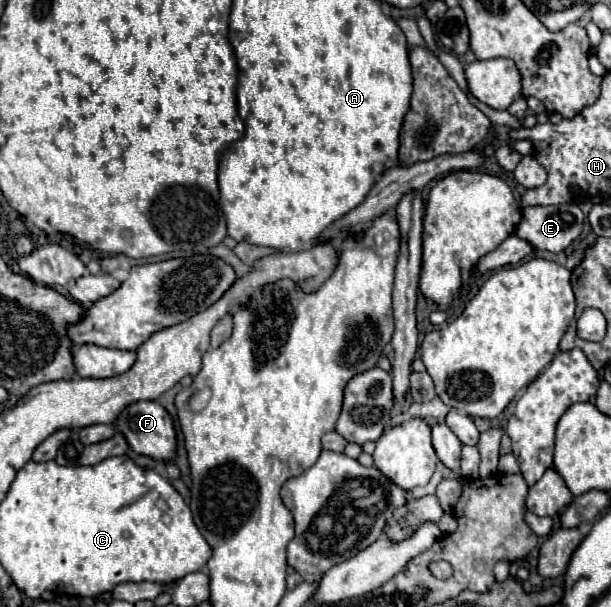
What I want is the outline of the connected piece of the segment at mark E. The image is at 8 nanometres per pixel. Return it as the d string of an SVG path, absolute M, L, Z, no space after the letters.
M576 203L566 205L536 205L522 211L516 235L536 249L562 251L582 231L584 215Z

